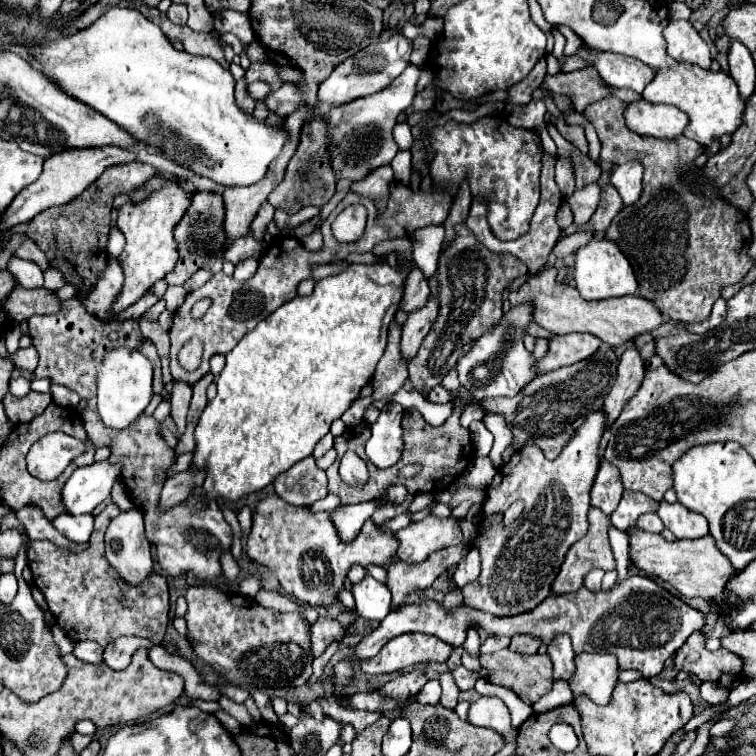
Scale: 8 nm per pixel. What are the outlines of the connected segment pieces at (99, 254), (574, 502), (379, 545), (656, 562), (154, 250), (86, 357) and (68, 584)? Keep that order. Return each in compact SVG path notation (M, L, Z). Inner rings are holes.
M130 162L124 166L108 168L94 184L90 184L78 198L70 200L68 204L48 208L34 216L28 222L26 236L34 240L42 252L48 256L50 268L62 272L66 284L76 286L80 294L86 294L94 288L96 280L102 276L104 268L108 266L108 232L110 232L110 210L112 200L118 194L130 194L132 190L144 186L158 170L150 164Z
M602 412L588 414L586 422L576 430L562 454L552 462L546 460L538 446L524 446L514 452L508 464L498 468L498 474L486 488L482 516L476 524L478 534L470 544L480 552L480 574L474 582L460 588L468 608L492 616L516 616L536 608L550 596L552 582L566 552L588 530L586 514L590 510L590 488L600 462L596 452L604 434L604 422L606 418ZM516 500L524 502L522 516L510 526L492 526L490 518L504 514Z
M268 494L268 496L260 498L258 504L254 506L252 530L250 530L250 536L246 542L246 556L250 560L266 566L270 572L274 572L282 590L288 596L294 596L296 600L300 600L302 604L308 604L308 606L328 606L328 604L336 602L336 592L344 588L344 578L352 564L386 566L386 562L390 562L396 556L396 548L398 548L398 542L394 540L394 534L382 532L372 520L368 520L362 526L360 534L352 542L342 542L336 534L336 528L330 520L328 512L308 512L306 506L292 506L292 504L284 502L282 498L278 498L276 494Z
M628 528L628 558L630 564L642 570L646 576L656 576L668 582L686 598L720 598L724 596L726 582L736 574L730 560L718 552L712 536L696 540L674 540L666 542L660 534L650 534L638 528Z
M166 180L162 190L150 194L148 200L144 200L142 204L120 208L118 230L124 234L126 246L118 256L118 262L124 270L124 284L108 310L110 316L124 312L128 306L138 302L156 280L164 278L174 268L178 260L178 250L176 240L172 238L172 230L180 222L188 206L190 206L190 192L180 188L176 180Z
M76 298L62 300L56 316L32 316L32 320L28 320L28 336L32 338L32 344L40 356L38 368L32 372L32 376L48 378L52 384L62 384L78 392L82 400L92 400L96 396L96 372L102 364L104 352L116 346L138 348L144 342L140 326L134 318L102 324L100 318L86 312L82 302Z
M108 504L94 518L94 532L90 536L90 546L82 554L56 548L48 540L28 544L28 566L34 576L34 584L42 590L52 616L58 626L68 634L70 640L94 640L102 648L114 642L120 636L138 636L148 638L152 644L164 640L168 624L168 586L166 578L152 572L144 584L130 586L116 576L116 570L104 558L104 532L114 516L120 514L116 504ZM158 600L154 610L152 602Z

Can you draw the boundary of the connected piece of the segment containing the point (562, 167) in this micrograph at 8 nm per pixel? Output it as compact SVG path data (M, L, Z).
M567 159L557 160L555 164L555 181L566 202L576 190L572 166Z

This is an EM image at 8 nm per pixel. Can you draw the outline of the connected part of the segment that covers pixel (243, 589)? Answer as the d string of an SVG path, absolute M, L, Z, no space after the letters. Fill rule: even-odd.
M244 578L244 580L240 582L240 594L242 594L242 596L254 598L258 590L260 590L260 586L258 586L258 580L256 580L256 578Z

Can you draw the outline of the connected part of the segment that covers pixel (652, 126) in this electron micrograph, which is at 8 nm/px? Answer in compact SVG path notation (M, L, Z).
M636 100L626 104L624 122L632 132L644 132L654 138L674 138L686 128L688 116L674 106Z

